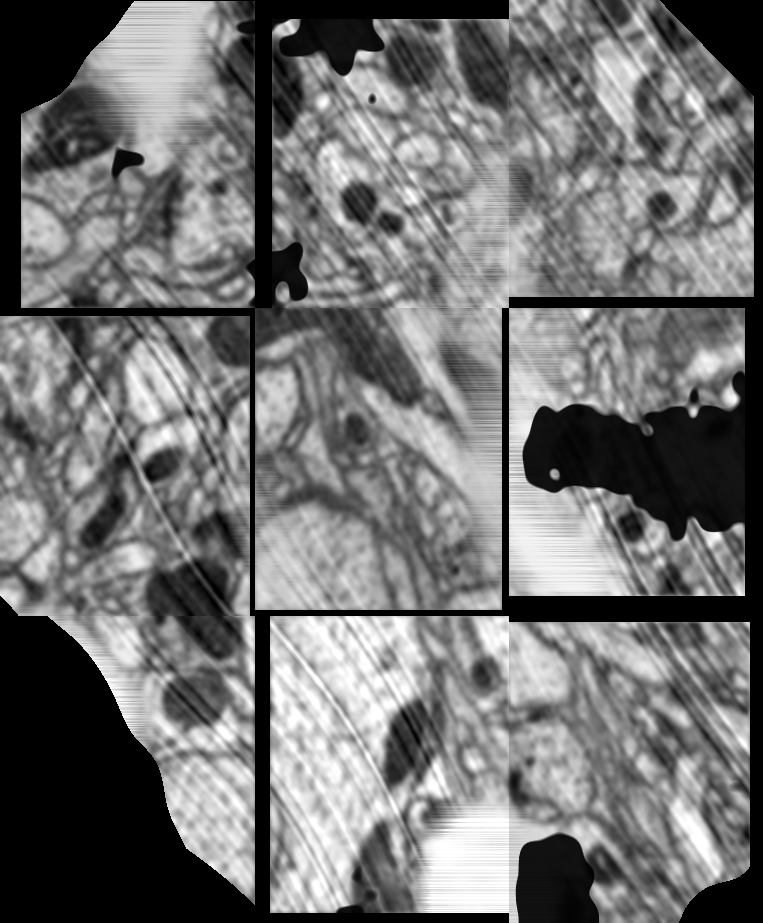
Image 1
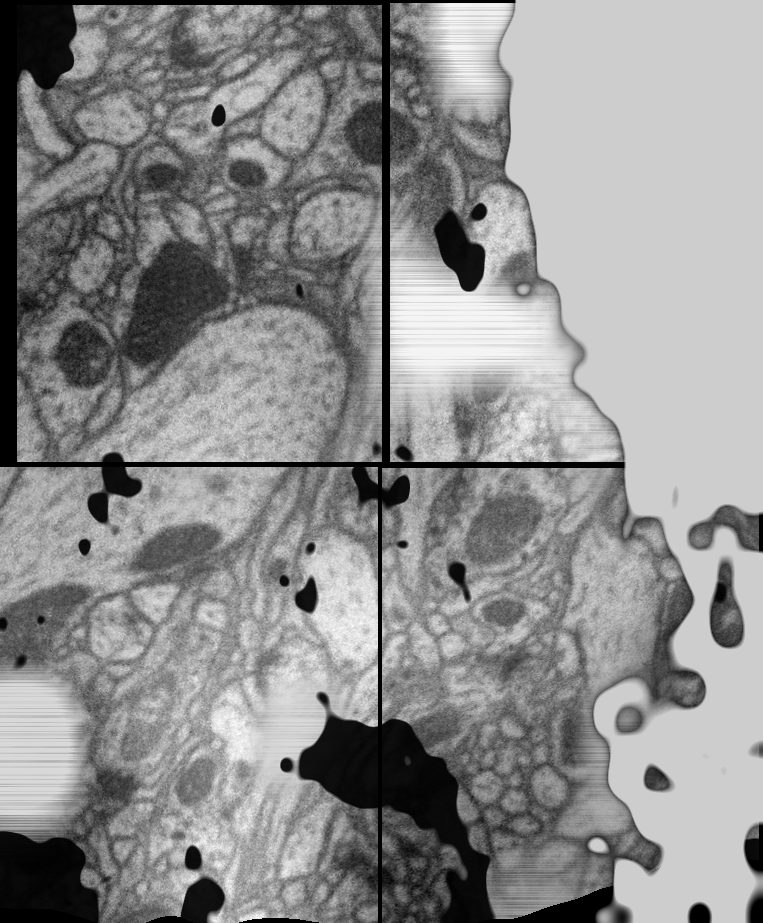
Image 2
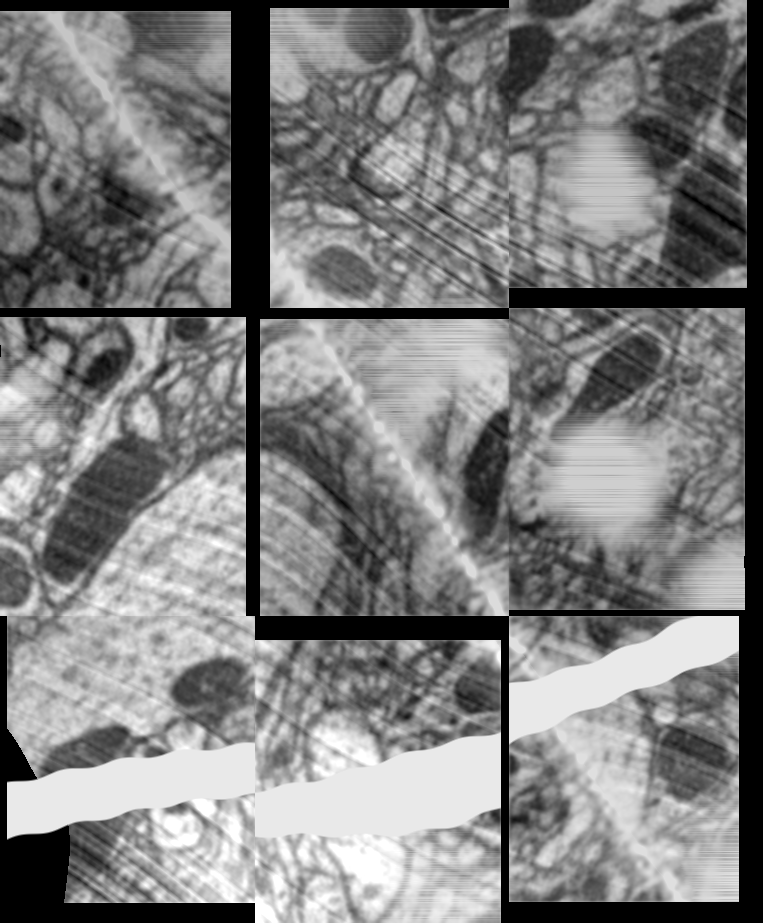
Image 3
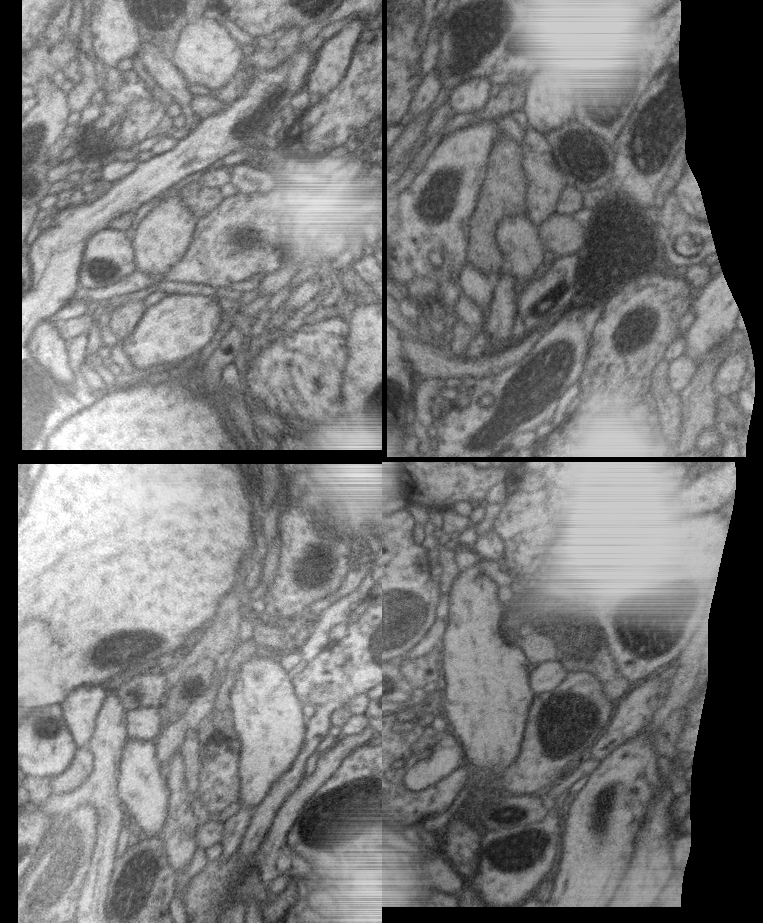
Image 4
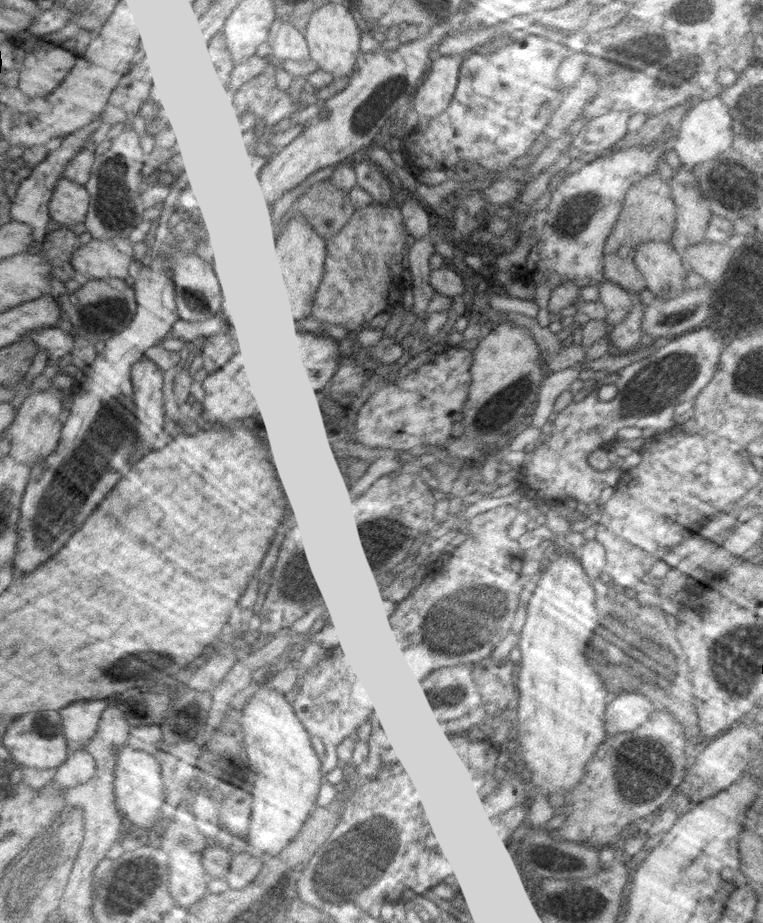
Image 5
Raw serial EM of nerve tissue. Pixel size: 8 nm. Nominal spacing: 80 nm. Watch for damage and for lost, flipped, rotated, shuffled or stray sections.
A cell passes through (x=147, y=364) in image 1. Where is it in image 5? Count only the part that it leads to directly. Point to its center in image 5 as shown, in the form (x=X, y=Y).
(x=297, y=260)

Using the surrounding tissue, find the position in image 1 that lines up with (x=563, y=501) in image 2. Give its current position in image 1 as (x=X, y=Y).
(x=601, y=404)

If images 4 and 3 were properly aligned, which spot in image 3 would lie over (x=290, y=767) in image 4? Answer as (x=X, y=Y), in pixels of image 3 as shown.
(x=401, y=908)

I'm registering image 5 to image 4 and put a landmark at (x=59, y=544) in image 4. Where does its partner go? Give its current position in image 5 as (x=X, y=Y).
(x=79, y=578)

